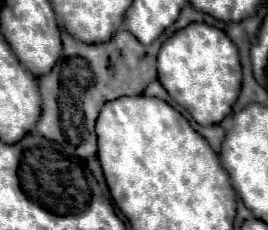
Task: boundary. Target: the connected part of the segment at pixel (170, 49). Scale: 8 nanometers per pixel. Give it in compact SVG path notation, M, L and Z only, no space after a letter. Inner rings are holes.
M192 22L162 44L158 54L158 80L200 126L220 124L240 92L242 68L238 48L226 32L202 22Z

